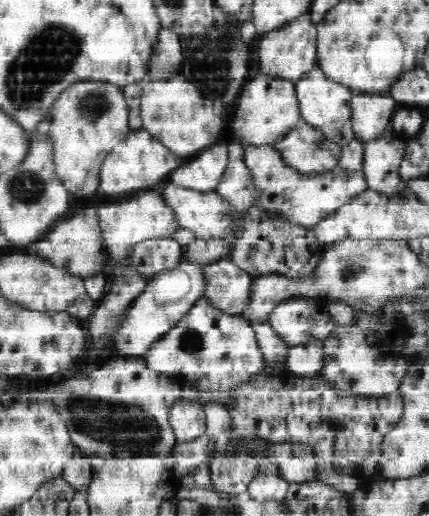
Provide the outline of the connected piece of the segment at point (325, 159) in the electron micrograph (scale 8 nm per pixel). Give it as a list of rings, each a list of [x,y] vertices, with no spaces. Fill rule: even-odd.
[[[303,118],[289,134],[285,134],[281,140],[276,142],[275,147],[287,166],[305,174],[323,174],[323,172],[334,170],[338,166],[342,153],[341,145],[327,140],[320,129],[307,124]]]

